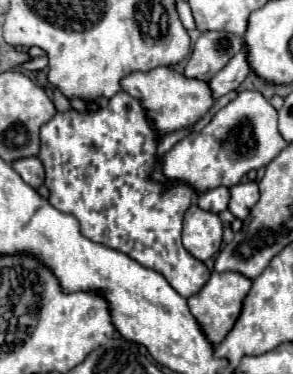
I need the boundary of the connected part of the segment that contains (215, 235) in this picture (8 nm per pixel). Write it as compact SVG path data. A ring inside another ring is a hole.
M193 203L183 219L183 247L193 257L207 261L219 251L223 241L221 237L223 237L221 219L215 213L199 209Z

